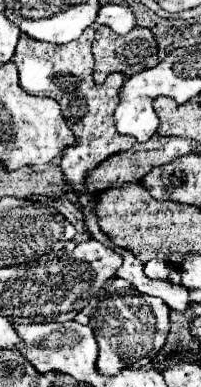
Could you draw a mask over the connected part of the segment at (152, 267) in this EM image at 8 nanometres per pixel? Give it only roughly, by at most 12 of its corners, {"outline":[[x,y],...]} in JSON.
{"outline":[[155,261],[145,263],[149,279],[169,279],[181,284],[175,267]]}

